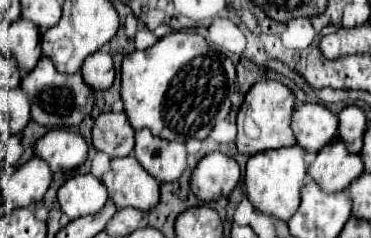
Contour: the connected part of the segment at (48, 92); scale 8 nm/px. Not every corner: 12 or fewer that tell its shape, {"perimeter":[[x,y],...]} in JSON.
{"perimeter":[[48,57],[22,79],[32,119],[76,127],[94,107],[80,73]]}

